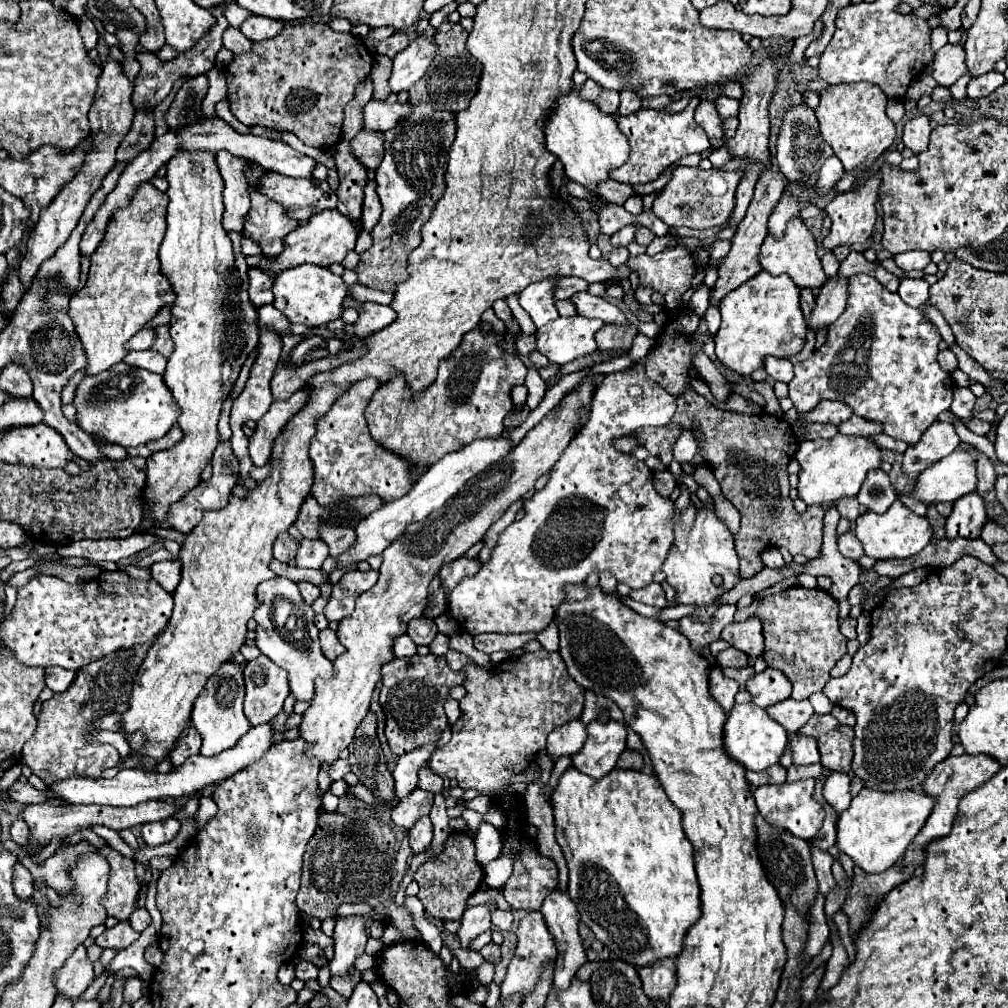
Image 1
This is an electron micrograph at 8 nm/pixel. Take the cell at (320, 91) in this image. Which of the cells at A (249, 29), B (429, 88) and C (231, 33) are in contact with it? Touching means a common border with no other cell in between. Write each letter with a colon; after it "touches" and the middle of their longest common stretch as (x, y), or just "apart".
A: touches (272, 36)
B: apart
C: touches (246, 52)

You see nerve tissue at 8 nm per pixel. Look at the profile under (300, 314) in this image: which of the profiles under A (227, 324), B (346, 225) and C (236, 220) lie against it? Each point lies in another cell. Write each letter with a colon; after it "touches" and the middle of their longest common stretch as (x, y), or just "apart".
A: apart
B: touches (302, 264)
C: apart

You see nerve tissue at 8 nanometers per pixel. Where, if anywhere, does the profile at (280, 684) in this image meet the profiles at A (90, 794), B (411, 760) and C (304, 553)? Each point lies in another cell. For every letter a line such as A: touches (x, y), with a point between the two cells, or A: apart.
A: touches (261, 723)
B: apart
C: apart

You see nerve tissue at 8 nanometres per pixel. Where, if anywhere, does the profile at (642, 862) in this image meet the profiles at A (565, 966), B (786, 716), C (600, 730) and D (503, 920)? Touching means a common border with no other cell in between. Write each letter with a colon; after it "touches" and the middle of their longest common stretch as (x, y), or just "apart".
A: touches (575, 905)
B: apart
C: touches (591, 776)
D: apart

